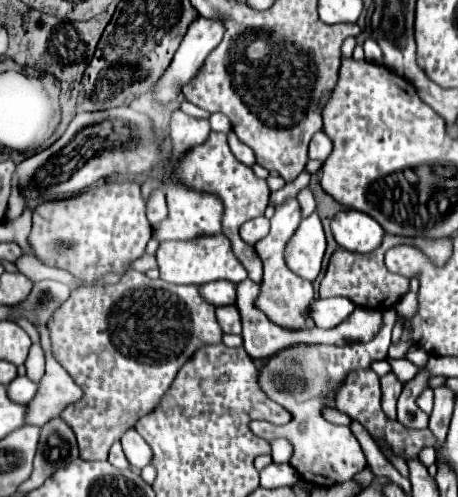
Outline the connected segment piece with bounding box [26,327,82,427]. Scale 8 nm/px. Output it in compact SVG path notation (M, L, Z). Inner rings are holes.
M38 327L38 329L42 333L40 345L46 353L46 375L38 383L38 391L34 395L34 401L28 403L26 421L30 425L42 427L52 417L60 415L60 411L64 411L64 407L80 401L82 389L72 381L68 371L58 361L52 359L48 329L46 327Z

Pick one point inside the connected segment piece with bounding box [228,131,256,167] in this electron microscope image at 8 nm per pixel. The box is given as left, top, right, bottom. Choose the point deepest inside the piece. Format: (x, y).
(241, 152)

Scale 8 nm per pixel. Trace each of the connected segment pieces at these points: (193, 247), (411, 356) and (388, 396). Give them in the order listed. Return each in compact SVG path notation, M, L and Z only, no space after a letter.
M222 233L202 235L192 241L164 241L156 253L156 259L162 269L160 277L176 285L190 285L190 283L204 285L208 281L218 281L218 279L240 283L248 277L242 263L238 263L234 253L230 251L230 241Z
M412 347L410 351L408 351L408 361L412 361L416 367L424 367L426 363L428 363L428 357L430 357L430 353L426 353L426 351L422 351L422 347Z
M392 371L382 375L380 383L382 383L382 409L390 419L396 419L396 399L400 397L402 383Z

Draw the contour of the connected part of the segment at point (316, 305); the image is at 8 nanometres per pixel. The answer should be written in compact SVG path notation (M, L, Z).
M344 297L314 299L314 303L310 303L308 315L316 327L330 329L330 327L336 327L338 323L342 323L354 311L354 307L356 305Z

